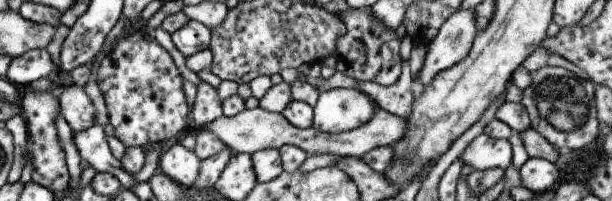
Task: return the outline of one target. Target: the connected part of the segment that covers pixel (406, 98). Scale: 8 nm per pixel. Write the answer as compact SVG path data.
M404 60L401 63L401 73L394 84L382 86L376 82L363 80L355 80L355 83L359 91L377 100L378 108L404 120L408 116L414 100L410 93L411 79L409 62Z

